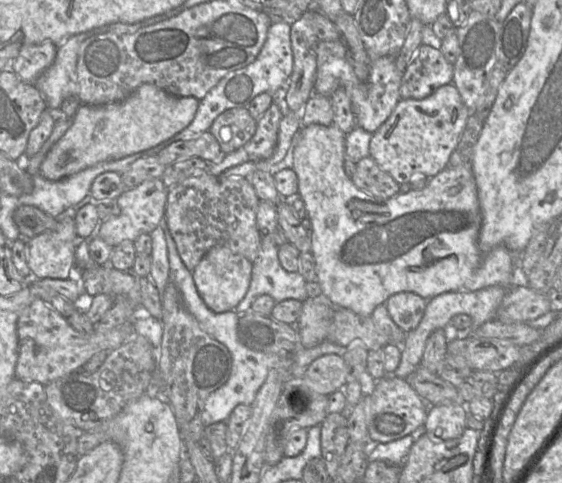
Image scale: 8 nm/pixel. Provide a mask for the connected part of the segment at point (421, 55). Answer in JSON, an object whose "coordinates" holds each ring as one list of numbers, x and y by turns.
{"coordinates":[[421,45,404,70,401,99,423,99,441,86,452,83,453,64,449,63,439,49]]}

